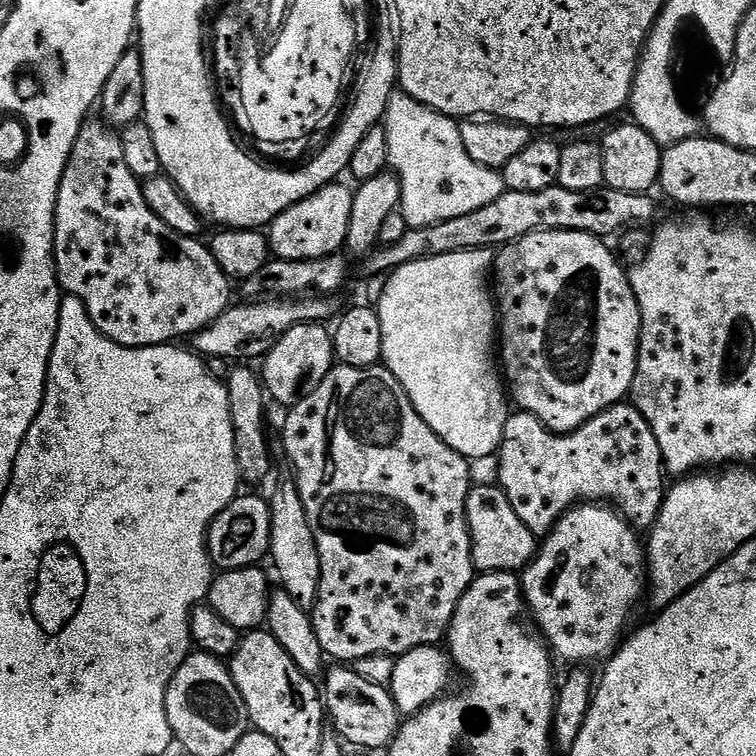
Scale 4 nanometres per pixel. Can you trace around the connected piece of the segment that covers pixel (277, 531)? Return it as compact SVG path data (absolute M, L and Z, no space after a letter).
M288 482L270 496L272 505L271 514L271 538L272 547L270 549L270 561L276 567L276 572L280 575L279 587L298 606L312 609L318 598L318 586L322 578L322 562L318 554L318 546L314 542L314 530L310 530L310 522L306 518L306 510L302 506L300 491L295 483Z

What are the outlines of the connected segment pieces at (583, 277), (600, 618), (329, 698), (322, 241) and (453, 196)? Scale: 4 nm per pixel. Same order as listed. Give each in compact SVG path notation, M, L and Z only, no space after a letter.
M532 232L529 236L523 236L521 240L504 245L494 256L494 300L498 305L498 356L502 361L502 376L506 381L507 391L510 393L515 407L521 412L529 412L534 418L538 418L538 422L542 422L552 432L563 434L578 430L583 424L590 422L590 418L594 418L600 412L604 412L608 408L614 407L615 404L621 403L631 393L632 383L636 377L636 359L640 353L640 311L638 310L638 302L634 298L634 290L628 281L625 265L618 259L617 253L613 249L612 253L604 244L607 243L601 237L591 236L585 232Z
M585 502L577 507L572 508L561 520L552 527L552 531L543 537L542 543L539 545L536 557L532 559L532 563L522 572L522 595L527 611L532 612L532 616L536 619L535 627L542 633L543 639L546 641L549 649L557 657L560 656L564 660L569 660L572 666L588 666L591 660L607 661L608 657L620 647L622 637L625 635L624 627L628 624L628 619L632 616L632 611L636 608L636 603L643 597L646 592L646 548L639 540L637 529L633 528L615 507L605 506L600 502Z
M351 666L332 667L322 676L322 699L327 719L331 727L332 724L336 727L335 735L348 746L387 749L396 739L402 723L398 706L394 706L394 698L387 687L374 686L374 682L359 676Z
M344 182L328 184L310 198L290 206L290 210L278 214L266 232L273 257L277 260L309 260L337 255L345 247L353 195L353 189L348 189Z
M403 90L393 92L390 102L386 102L382 126L386 130L388 168L400 180L399 211L404 213L409 228L462 218L470 210L490 206L505 192L504 177L497 169L478 166L466 154L459 123L410 98Z

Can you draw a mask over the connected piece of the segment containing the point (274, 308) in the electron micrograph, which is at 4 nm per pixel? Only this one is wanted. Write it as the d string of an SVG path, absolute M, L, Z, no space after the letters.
M296 298L293 300L265 299L263 302L243 303L237 308L236 305L229 306L217 320L210 322L210 326L206 326L191 337L191 347L201 357L207 358L209 361L259 361L268 355L272 345L282 338L282 334L286 334L286 330L290 330L295 324L327 321L327 316L332 312L333 301L328 298Z

